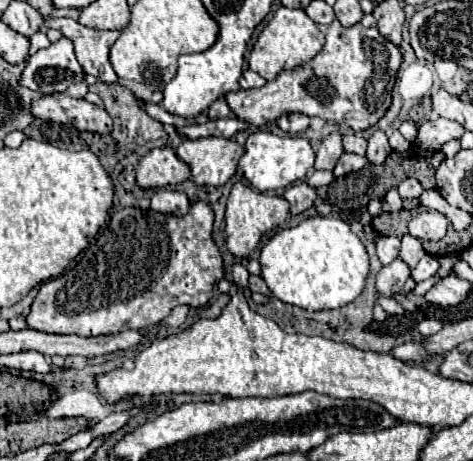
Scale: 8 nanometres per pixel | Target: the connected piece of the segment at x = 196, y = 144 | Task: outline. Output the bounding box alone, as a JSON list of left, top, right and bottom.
[175,137,243,185]

